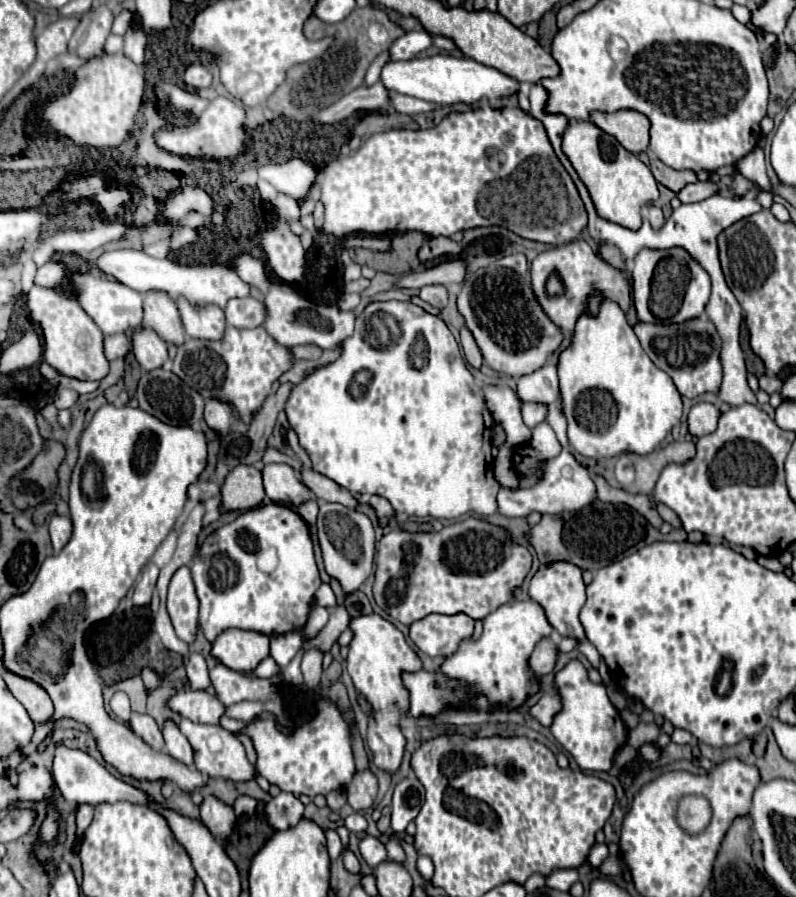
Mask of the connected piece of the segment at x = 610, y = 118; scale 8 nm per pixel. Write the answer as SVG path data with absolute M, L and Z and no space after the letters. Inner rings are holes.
M619 110L613 114L593 112L593 122L607 134L615 136L621 142L621 146L633 154L645 152L649 148L651 122L641 112L635 110Z

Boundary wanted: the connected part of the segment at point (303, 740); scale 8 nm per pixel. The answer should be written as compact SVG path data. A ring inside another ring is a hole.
M319 702L319 708L321 712L311 722L297 718L297 726L291 736L277 732L273 720L257 720L253 726L243 730L253 738L257 748L257 768L261 776L295 796L307 794L313 798L317 794L329 794L331 790L347 786L355 774L351 734L341 712L329 702Z

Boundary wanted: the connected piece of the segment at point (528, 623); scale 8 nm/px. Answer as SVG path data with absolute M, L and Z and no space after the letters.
M531 598L521 602L507 602L491 614L487 614L481 638L477 642L463 640L459 650L441 664L441 672L445 672L451 678L467 680L469 690L481 690L489 696L491 704L509 704L517 708L525 702L523 658L527 658L533 652L539 640L551 634L553 626L549 624L545 610L537 602L533 602Z

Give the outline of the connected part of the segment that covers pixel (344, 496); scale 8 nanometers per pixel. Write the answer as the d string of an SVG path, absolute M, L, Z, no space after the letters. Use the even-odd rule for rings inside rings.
M301 468L299 470L301 474L301 482L319 498L319 500L325 500L325 502L337 502L337 504L343 504L347 508L355 508L357 502L355 498L347 492L347 490L341 490L341 486L337 486L333 480L317 474L315 470L311 468Z

